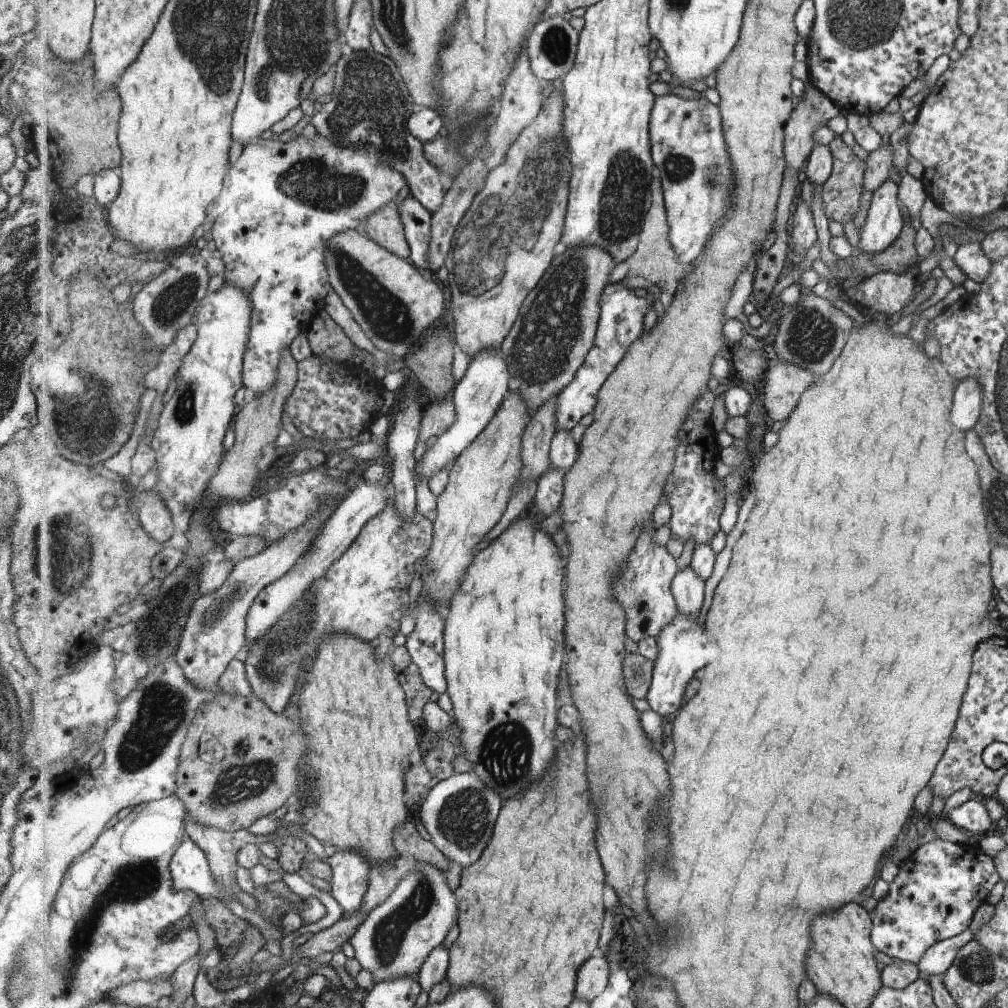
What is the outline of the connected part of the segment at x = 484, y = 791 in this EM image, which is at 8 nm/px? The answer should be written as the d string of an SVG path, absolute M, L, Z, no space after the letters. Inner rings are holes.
M469 771L457 773L440 782L439 786L434 786L422 804L419 817L437 848L464 868L482 857L494 836L503 805L502 795L497 790L491 790L479 774Z

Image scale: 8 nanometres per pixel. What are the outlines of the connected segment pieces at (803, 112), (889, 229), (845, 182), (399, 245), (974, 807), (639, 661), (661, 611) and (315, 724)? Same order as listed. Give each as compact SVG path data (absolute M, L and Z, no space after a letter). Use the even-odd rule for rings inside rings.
M807 84L807 89L799 99L797 108L786 124L785 152L789 168L798 171L802 177L815 148L813 132L827 126L829 120L840 115L841 109L813 84Z
M891 175L873 193L866 221L860 230L859 253L879 254L899 236L904 222L899 213L897 186L897 179Z
M837 135L829 143L829 148L834 156L834 169L831 178L823 186L822 208L829 221L833 220L841 224L853 222L855 214L859 212L859 204L861 204L859 200L863 196L868 162L855 156L855 152L845 144L841 135Z
M389 202L383 208L379 208L375 214L371 214L365 225L365 232L371 240L381 244L383 248L409 260L412 254L410 242L407 240L402 215L399 214L395 202Z
M976 797L953 808L946 816L953 825L973 834L984 834L991 824L984 800Z
M639 651L628 653L624 664L628 693L631 697L647 700L654 676L656 661L649 660Z
M651 520L631 552L629 564L613 582L615 598L627 613L626 633L636 643L651 636L657 639L680 612L672 589L672 582L679 572L677 560L668 550L668 546L655 543L656 530Z
M334 633L325 638L321 646L319 646L319 654L317 658L311 658L309 664L313 666L309 670L309 680L307 680L307 694L303 694L303 718L307 718L307 734L311 734L311 758L307 758L307 764L301 762L299 766L299 789L297 792L298 809L305 819L303 828L311 835L316 837L323 845L332 844L335 846L336 852L341 850L355 850L355 852L363 852L371 867L381 864L381 862L389 862L397 858L397 850L393 844L393 832L397 826L405 824L409 817L409 808L405 804L405 776L409 772L409 766L413 763L413 752L415 746L419 744L417 732L413 722L409 720L409 710L407 710L407 702L405 702L405 692L397 680L398 671L389 662L390 658L379 658L379 652L375 643L367 642L363 638L351 636L351 634Z

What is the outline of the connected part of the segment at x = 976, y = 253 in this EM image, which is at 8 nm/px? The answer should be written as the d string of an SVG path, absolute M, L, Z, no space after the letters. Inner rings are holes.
M981 242L961 243L953 255L953 262L966 278L981 284L992 269L992 262L982 253Z

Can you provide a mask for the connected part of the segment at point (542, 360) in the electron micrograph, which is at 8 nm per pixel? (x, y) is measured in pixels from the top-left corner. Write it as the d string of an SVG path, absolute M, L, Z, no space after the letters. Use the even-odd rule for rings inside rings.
M599 246L560 248L543 280L535 286L523 303L519 318L515 321L513 330L507 334L502 350L507 358L507 366L510 367L510 392L523 394L527 406L530 407L530 413L535 413L574 381L587 355L594 348L602 317L603 294L609 286L609 276L615 264L617 260L613 258L613 254Z

